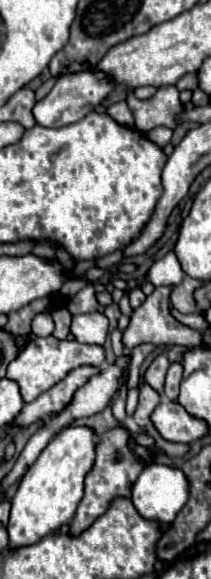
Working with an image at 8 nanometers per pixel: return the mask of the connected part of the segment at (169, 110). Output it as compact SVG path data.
M166 85L166 87L160 87L154 97L144 101L136 99L134 95L128 95L128 107L134 113L136 129L142 133L148 133L158 125L174 129L176 115L182 111L179 93L174 85Z

